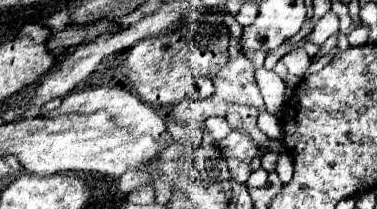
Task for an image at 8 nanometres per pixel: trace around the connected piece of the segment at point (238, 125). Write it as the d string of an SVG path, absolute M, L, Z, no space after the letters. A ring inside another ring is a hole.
M232 105L230 111L228 111L228 125L232 127L232 131L240 131L240 133L248 133L252 135L252 139L256 141L256 144L270 145L270 151L275 153L281 153L286 151L282 146L282 141L279 139L270 139L265 133L263 133L258 127L256 127L256 117L258 117L258 111L254 107L244 107L244 105Z

